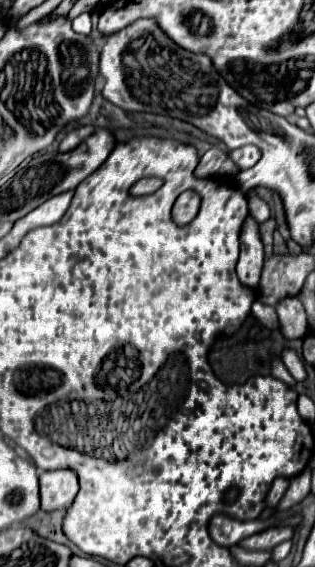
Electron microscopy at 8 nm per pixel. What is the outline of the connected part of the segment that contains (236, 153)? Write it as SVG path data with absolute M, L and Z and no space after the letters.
M243 146L243 148L237 148L237 150L229 150L229 156L237 166L243 166L243 168L255 166L261 158L261 154L255 146Z

